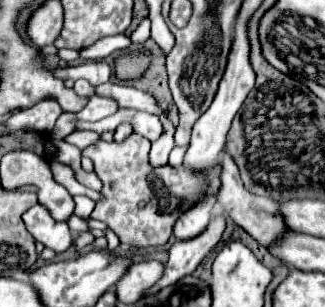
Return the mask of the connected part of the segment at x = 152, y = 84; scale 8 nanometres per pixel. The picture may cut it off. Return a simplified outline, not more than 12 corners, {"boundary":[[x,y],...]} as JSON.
{"boundary":[[152,39],[142,47],[152,53],[146,81],[148,91],[177,126],[179,111],[168,89],[164,53]]}

